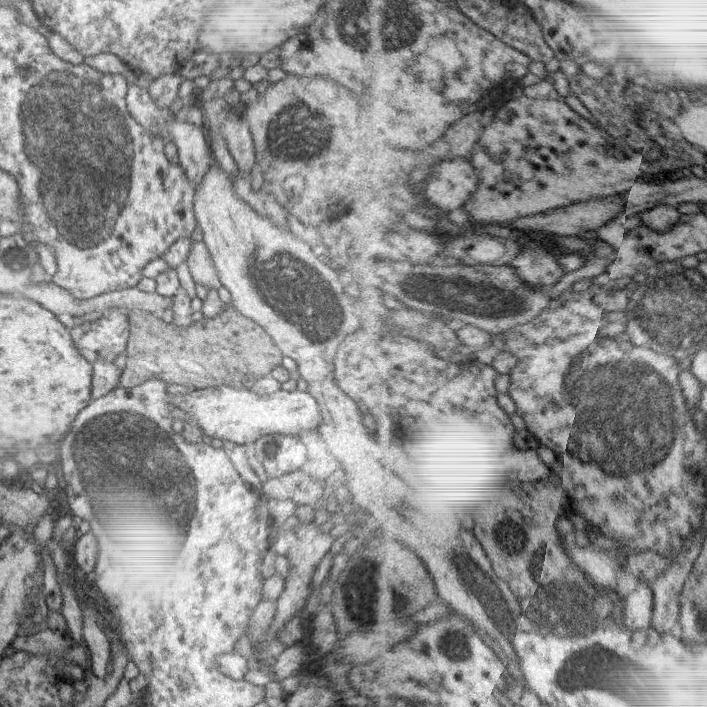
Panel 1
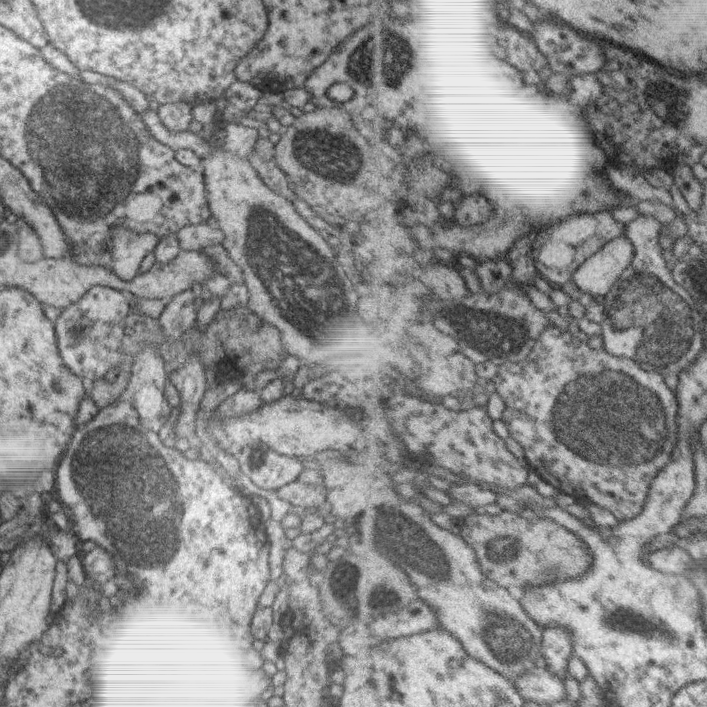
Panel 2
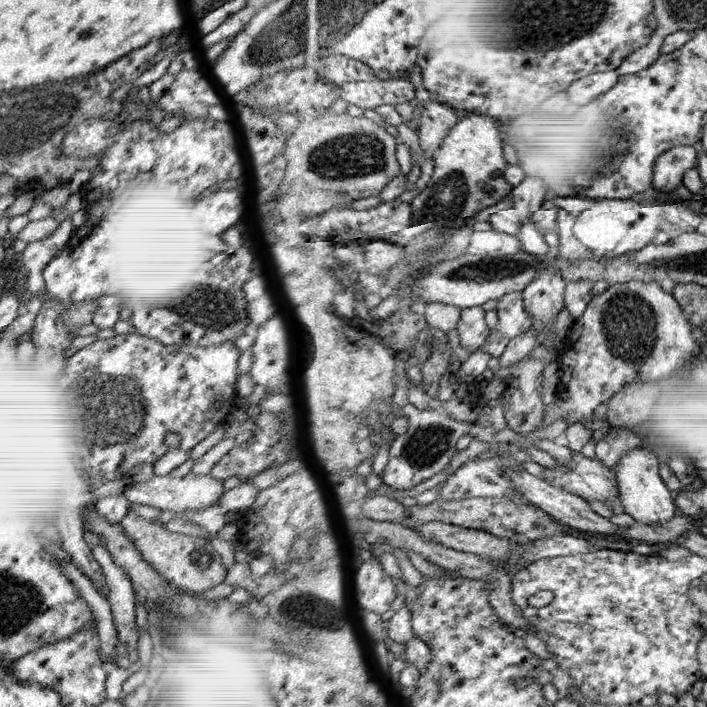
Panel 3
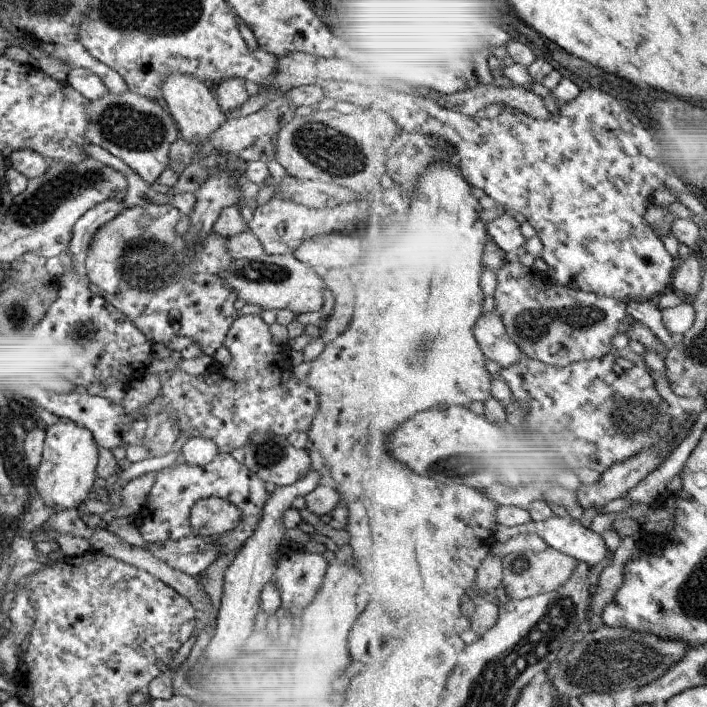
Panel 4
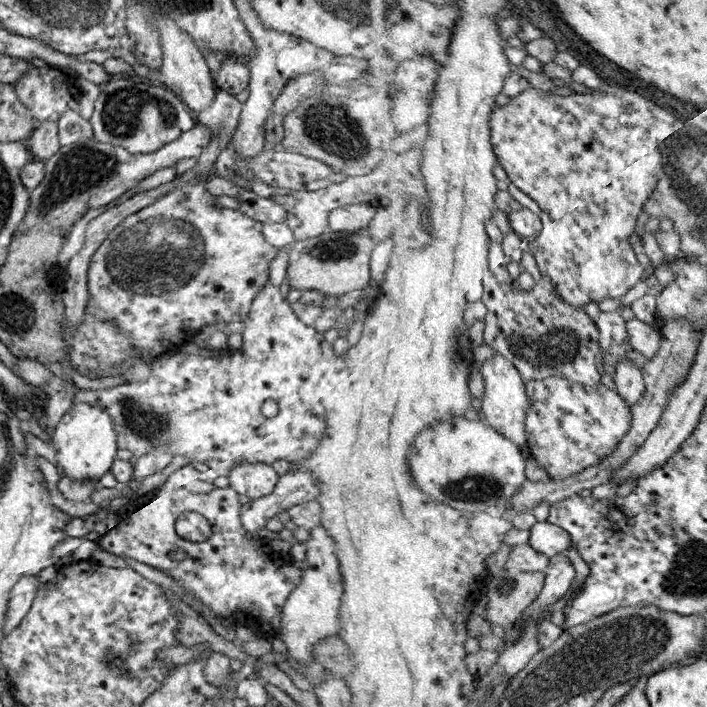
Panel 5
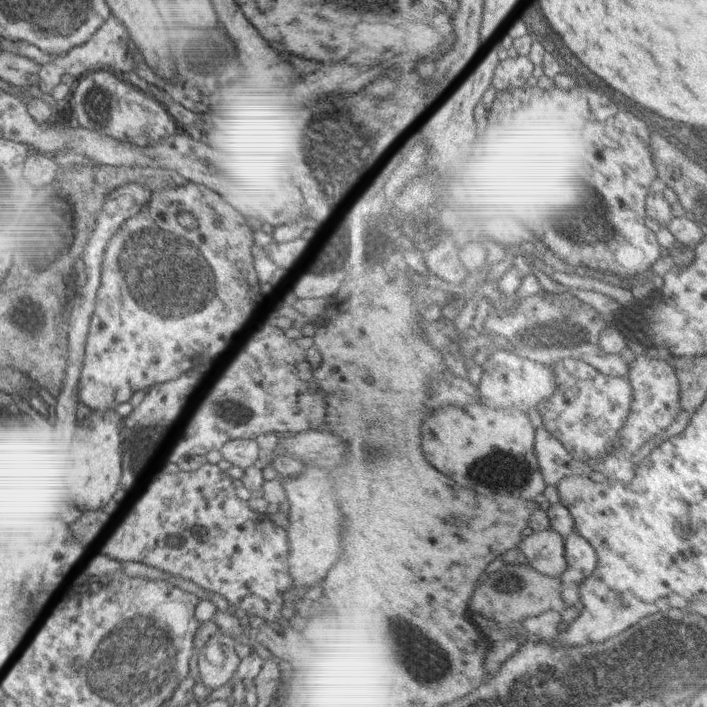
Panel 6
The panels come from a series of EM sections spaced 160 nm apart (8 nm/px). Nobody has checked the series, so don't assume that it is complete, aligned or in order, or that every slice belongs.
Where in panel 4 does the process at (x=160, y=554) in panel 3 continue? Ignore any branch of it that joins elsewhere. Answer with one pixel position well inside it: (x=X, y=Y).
(x=526, y=574)

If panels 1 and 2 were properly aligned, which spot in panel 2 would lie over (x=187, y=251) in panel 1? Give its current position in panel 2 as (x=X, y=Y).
(x=190, y=230)

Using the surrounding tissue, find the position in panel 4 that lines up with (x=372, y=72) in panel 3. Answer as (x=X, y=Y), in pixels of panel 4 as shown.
(x=303, y=62)

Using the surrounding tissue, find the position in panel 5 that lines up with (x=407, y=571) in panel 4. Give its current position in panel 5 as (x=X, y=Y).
(x=398, y=592)

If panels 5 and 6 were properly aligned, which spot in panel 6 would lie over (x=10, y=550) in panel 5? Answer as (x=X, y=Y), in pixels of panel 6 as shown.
(x=5, y=604)

